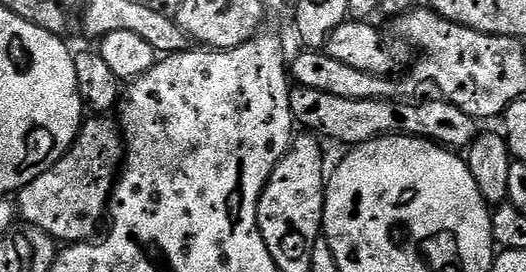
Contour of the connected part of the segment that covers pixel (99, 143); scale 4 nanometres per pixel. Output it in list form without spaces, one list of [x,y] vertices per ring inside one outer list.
[[[107,116],[88,117],[67,152],[54,159],[35,179],[19,189],[18,217],[24,218],[22,221],[26,225],[36,226],[54,238],[56,243],[78,244],[88,241],[94,235],[91,233],[99,217],[102,214],[104,217],[124,154],[118,125]]]

